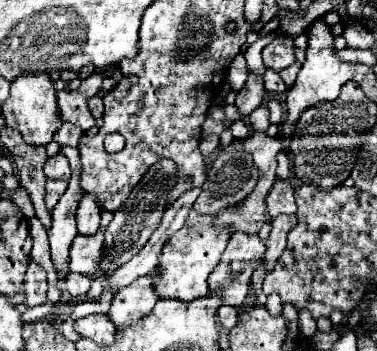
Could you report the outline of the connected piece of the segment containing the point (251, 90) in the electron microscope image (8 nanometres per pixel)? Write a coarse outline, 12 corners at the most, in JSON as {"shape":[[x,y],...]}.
{"shape":[[249,72],[235,104],[243,114],[261,106],[265,86],[261,76]]}

